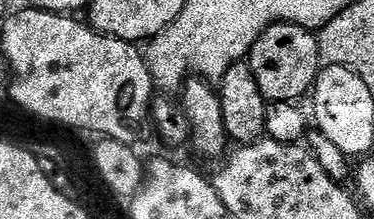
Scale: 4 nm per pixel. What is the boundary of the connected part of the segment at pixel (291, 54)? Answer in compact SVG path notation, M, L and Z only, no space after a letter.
M270 24L251 47L249 63L261 86L261 94L269 102L292 102L310 93L319 77L319 37L300 24Z

